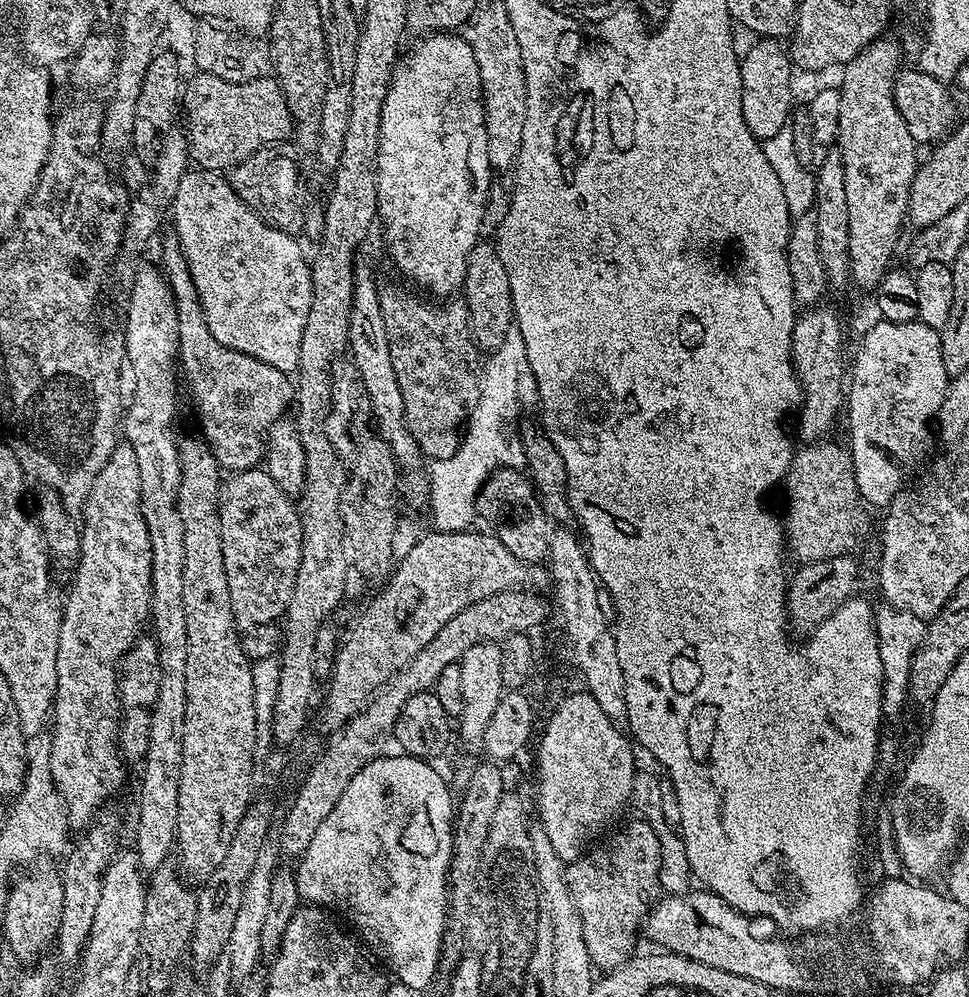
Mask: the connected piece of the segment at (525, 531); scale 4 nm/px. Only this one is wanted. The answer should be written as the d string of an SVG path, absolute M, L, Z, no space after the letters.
M500 468L489 476L480 492L479 507L496 523L494 534L510 550L510 554L517 556L519 560L533 566L539 565L548 555L548 516L540 505L541 497L533 482L523 471L515 468Z

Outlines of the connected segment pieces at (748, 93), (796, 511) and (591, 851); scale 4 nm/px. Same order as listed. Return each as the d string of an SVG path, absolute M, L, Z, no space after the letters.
M760 38L757 44L740 61L742 74L742 114L746 118L746 126L756 139L763 142L777 135L790 120L792 108L792 92L788 89L788 79L794 73L789 53L779 39Z
M828 439L807 443L801 452L799 449L793 455L792 465L782 481L784 496L788 499L788 505L785 506L784 512L782 511L786 548L791 559L793 556L796 562L825 560L855 553L855 548L872 532L872 516L868 513L871 511L858 490L852 453L845 445L843 448L842 445Z
M633 819L605 844L589 847L583 856L571 861L564 870L570 898L574 898L574 906L578 906L582 918L586 950L593 965L600 970L611 970L632 959L637 951L636 935L639 932L641 935L649 912L662 896L659 834L647 820Z

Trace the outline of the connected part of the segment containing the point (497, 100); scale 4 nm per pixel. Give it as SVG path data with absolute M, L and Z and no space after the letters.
M496 2L493 8L488 8L477 11L474 16L474 23L476 22L476 40L471 41L472 49L474 50L474 58L478 62L478 70L480 71L480 85L484 90L484 124L488 130L488 157L492 163L493 169L500 170L500 168L511 169L516 161L520 158L520 151L522 150L522 130L526 130L526 114L528 113L528 91L526 90L526 74L524 73L524 58L522 50L519 46L518 34L514 32L514 26L511 25L511 20L508 17L503 3Z

